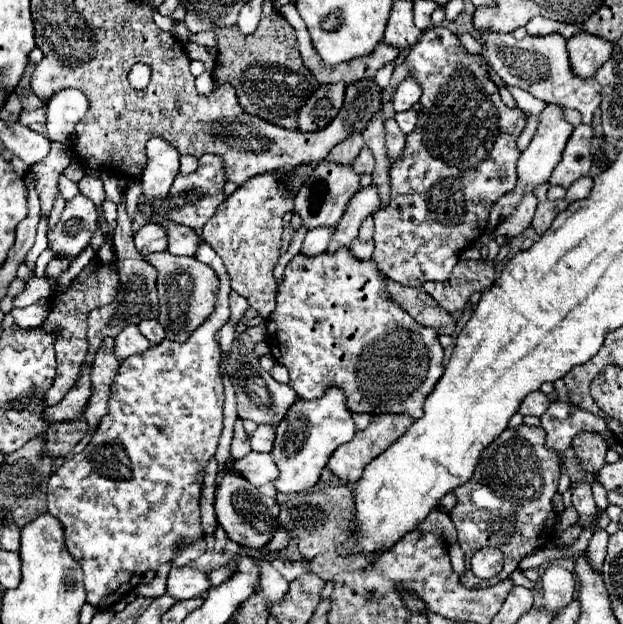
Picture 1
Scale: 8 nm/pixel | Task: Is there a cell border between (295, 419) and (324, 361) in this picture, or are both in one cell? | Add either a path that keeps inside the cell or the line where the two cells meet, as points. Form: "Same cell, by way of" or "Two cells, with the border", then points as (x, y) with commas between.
Two cells, with the border (299, 399), (317, 400), (318, 398), (324, 396), (324, 394), (330, 388), (336, 387), (344, 391), (344, 396), (346, 397), (345, 403), (353, 413)

